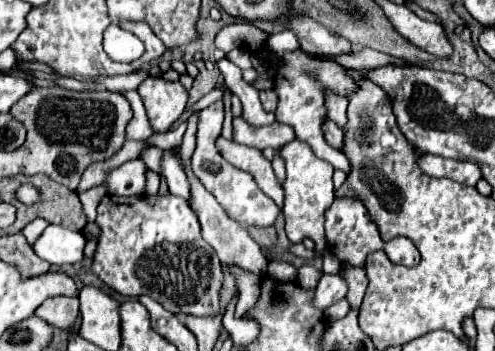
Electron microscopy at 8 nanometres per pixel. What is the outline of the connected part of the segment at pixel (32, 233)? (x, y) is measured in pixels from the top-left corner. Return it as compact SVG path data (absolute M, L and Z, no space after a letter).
M36 218L36 220L32 220L24 230L22 230L22 234L26 236L26 240L28 240L28 244L32 244L40 234L42 234L42 230L48 226L48 222L46 220L42 220L42 218Z

